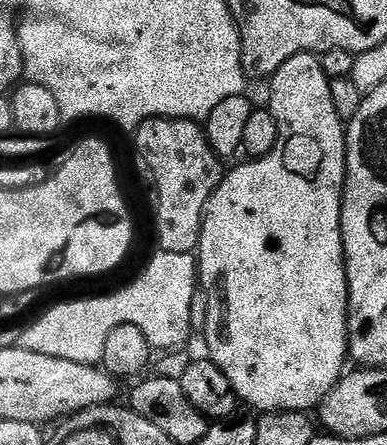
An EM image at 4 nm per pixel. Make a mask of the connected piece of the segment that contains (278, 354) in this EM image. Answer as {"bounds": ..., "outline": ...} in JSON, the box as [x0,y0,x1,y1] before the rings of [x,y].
{"bounds":[195,53,349,413],"outline":[[[306,53],[291,57],[271,77],[267,109],[275,117],[279,137],[275,149],[261,159],[245,161],[242,167],[224,172],[221,184],[207,201],[205,222],[201,225],[201,243],[195,252],[199,287],[205,291],[205,343],[209,346],[208,358],[231,381],[238,400],[257,413],[274,411],[303,411],[320,408],[331,389],[346,374],[349,359],[349,286],[345,272],[345,246],[341,240],[341,201],[345,194],[345,133],[346,124],[335,113],[335,101],[331,101],[331,85],[323,73],[323,65],[316,54]]]}

